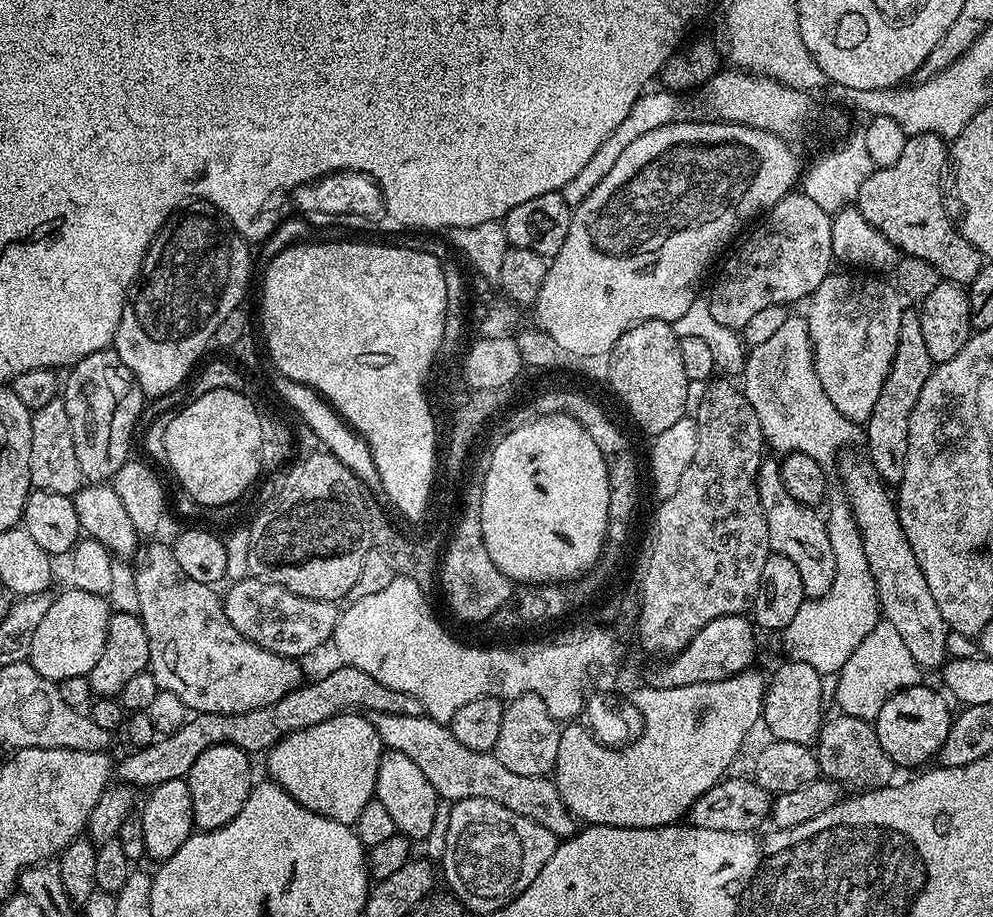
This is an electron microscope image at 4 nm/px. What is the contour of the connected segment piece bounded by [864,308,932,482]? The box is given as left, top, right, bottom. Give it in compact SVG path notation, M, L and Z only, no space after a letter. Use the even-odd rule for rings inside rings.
M912 308L905 309L899 327L899 342L895 350L894 362L887 372L886 382L883 383L882 393L874 404L870 418L865 421L866 442L870 456L882 480L898 482L904 473L905 456L908 453L909 418L917 404L918 394L925 385L926 378L932 369L929 351L923 341L919 313Z

